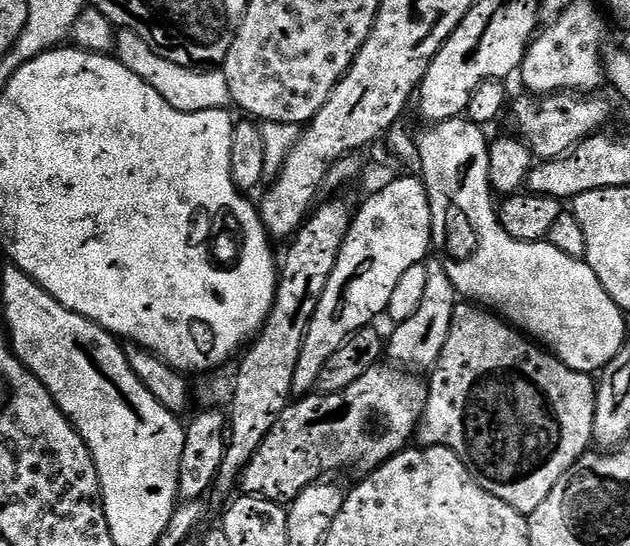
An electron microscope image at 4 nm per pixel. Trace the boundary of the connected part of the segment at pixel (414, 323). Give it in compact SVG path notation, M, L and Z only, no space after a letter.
M432 258L427 261L426 291L418 310L406 318L406 322L395 325L386 340L386 356L389 361L403 366L408 370L420 370L435 368L438 358L442 354L442 346L446 346L446 338L450 334L450 326L454 318L454 310L458 306L458 293L454 282L450 282L450 274L446 274L443 263L439 259Z

